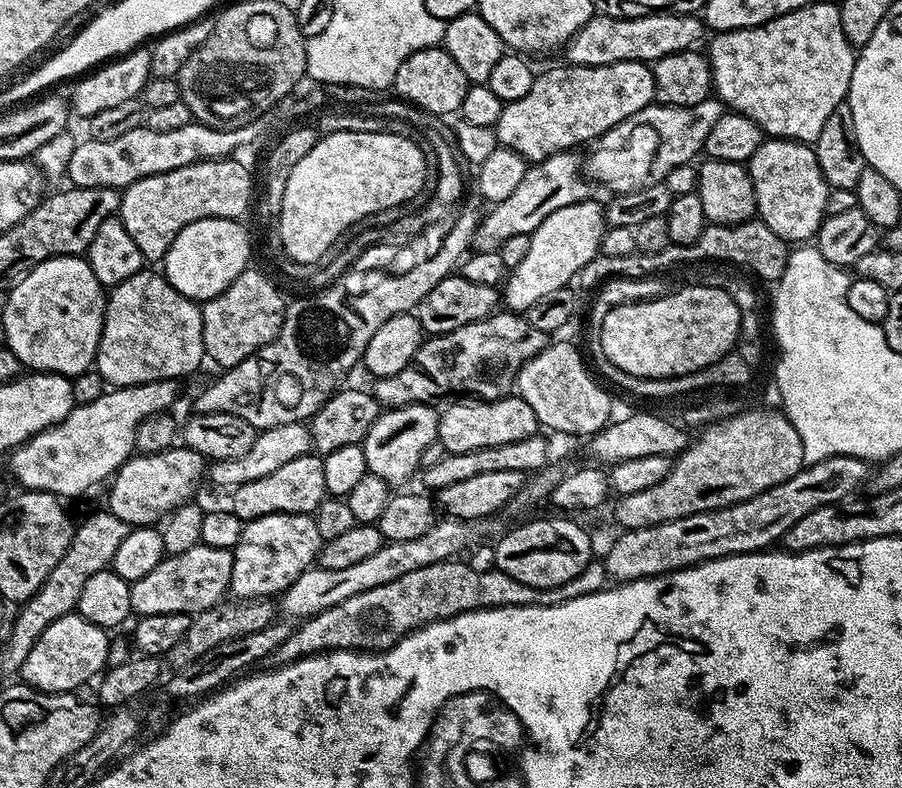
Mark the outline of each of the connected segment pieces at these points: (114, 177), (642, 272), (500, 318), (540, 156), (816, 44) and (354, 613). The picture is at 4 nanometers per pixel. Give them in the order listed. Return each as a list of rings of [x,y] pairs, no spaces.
[[[193,122],[181,126],[178,130],[155,132],[147,126],[141,126],[110,142],[98,142],[84,138],[77,143],[70,156],[66,180],[74,188],[119,188],[130,187],[147,176],[178,170],[203,160],[223,160],[240,150],[240,140],[228,136],[232,130],[228,126],[211,128],[208,124]]]
[[[753,218],[741,224],[709,224],[698,234],[693,244],[668,245],[666,250],[658,250],[658,254],[639,253],[626,258],[610,258],[609,256],[596,256],[580,271],[579,283],[595,289],[601,282],[611,277],[624,277],[630,280],[642,280],[653,274],[660,274],[663,268],[672,268],[675,264],[692,264],[695,260],[725,260],[728,264],[737,264],[764,280],[778,282],[788,265],[790,251],[789,241],[783,240],[770,226],[763,224],[759,218]]]
[[[500,310],[484,320],[450,330],[450,334],[428,336],[412,363],[398,370],[398,374],[382,376],[375,381],[374,395],[384,408],[432,404],[448,395],[452,398],[501,400],[504,396],[513,395],[520,367],[549,343],[549,333],[534,330],[523,315]]]
[[[618,61],[610,65],[576,65],[569,63],[566,68],[552,68],[549,72],[540,72],[530,94],[518,98],[518,102],[505,104],[496,123],[496,138],[501,148],[509,148],[529,162],[545,160],[559,152],[579,149],[579,144],[591,145],[606,130],[618,126],[630,114],[647,108],[656,100],[654,78],[651,67],[638,61]]]
[[[808,4],[796,7],[785,16],[776,16],[758,28],[739,28],[733,32],[717,32],[706,47],[708,65],[712,68],[715,99],[725,109],[750,118],[765,137],[794,140],[815,145],[818,134],[830,114],[848,99],[850,78],[858,56],[852,43],[842,34],[840,9],[833,4]]]
[[[453,558],[422,566],[422,570],[410,570],[386,586],[374,586],[374,590],[362,590],[338,606],[330,606],[316,616],[309,616],[293,627],[290,638],[278,646],[270,660],[273,665],[293,664],[304,656],[314,656],[317,652],[367,652],[391,648],[404,636],[417,632],[428,624],[439,620],[449,620],[463,612],[473,612],[479,608],[505,608],[506,606],[558,606],[586,594],[603,592],[609,583],[608,571],[603,559],[594,558],[577,574],[562,586],[539,588],[526,586],[518,578],[499,570],[479,572],[470,570],[463,559]]]

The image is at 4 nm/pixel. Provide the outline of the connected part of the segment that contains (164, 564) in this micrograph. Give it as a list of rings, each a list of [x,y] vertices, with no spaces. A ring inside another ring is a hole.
[[[195,544],[190,550],[173,556],[165,555],[164,559],[146,574],[146,578],[138,578],[131,581],[130,606],[137,617],[153,616],[154,614],[186,614],[197,616],[199,612],[210,610],[218,603],[221,603],[229,595],[230,574],[234,570],[234,558],[231,548],[219,548],[218,546],[206,546]]]

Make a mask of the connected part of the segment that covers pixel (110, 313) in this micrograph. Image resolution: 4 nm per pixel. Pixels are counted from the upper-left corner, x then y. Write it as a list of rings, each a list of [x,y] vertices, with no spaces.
[[[141,270],[126,282],[107,293],[104,305],[104,325],[100,345],[96,351],[95,371],[102,374],[105,385],[118,388],[133,388],[155,380],[179,381],[188,376],[200,363],[205,363],[204,339],[202,338],[202,308],[199,303],[174,290],[159,271]]]

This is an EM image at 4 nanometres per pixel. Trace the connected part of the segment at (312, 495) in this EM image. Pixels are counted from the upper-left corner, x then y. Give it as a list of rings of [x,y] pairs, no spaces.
[[[316,454],[294,458],[294,462],[286,462],[286,466],[274,470],[274,474],[266,474],[266,478],[258,478],[255,482],[246,482],[238,486],[231,496],[230,511],[245,522],[279,512],[286,514],[315,513],[317,506],[326,498],[326,474],[323,459]]]

